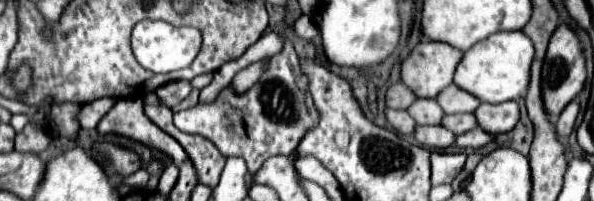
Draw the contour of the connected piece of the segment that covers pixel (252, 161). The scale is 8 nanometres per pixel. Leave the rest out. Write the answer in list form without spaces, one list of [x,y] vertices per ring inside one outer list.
[[[285,37],[283,41],[285,49],[269,59],[265,75],[247,93],[237,95],[231,91],[231,87],[227,87],[215,103],[197,105],[193,109],[175,113],[175,127],[183,133],[209,139],[225,157],[243,157],[251,173],[257,173],[263,161],[273,155],[291,155],[305,133],[309,133],[317,125],[319,111],[311,99],[309,79],[301,71],[301,63],[293,49],[293,43]]]

